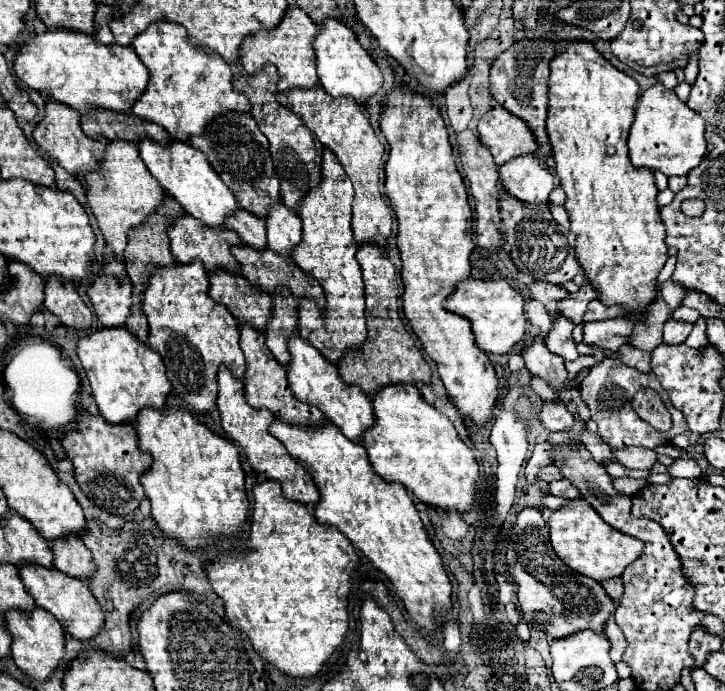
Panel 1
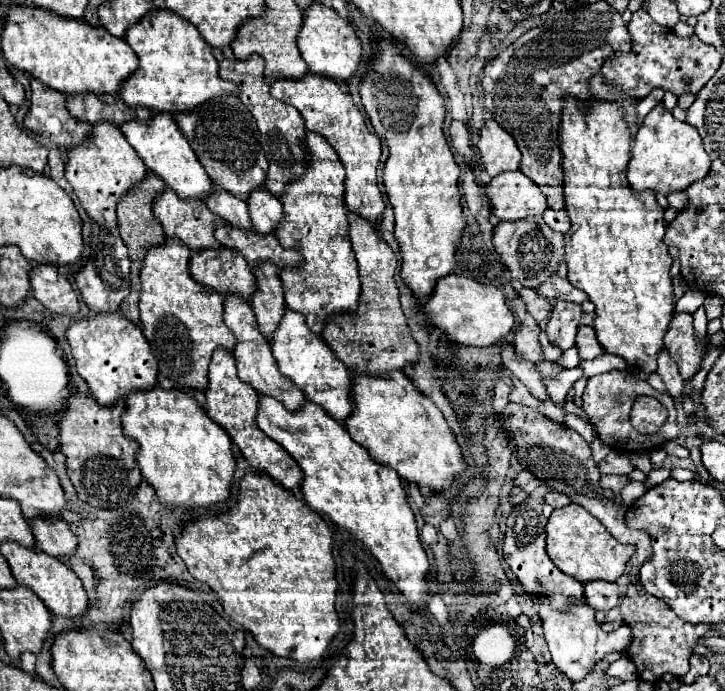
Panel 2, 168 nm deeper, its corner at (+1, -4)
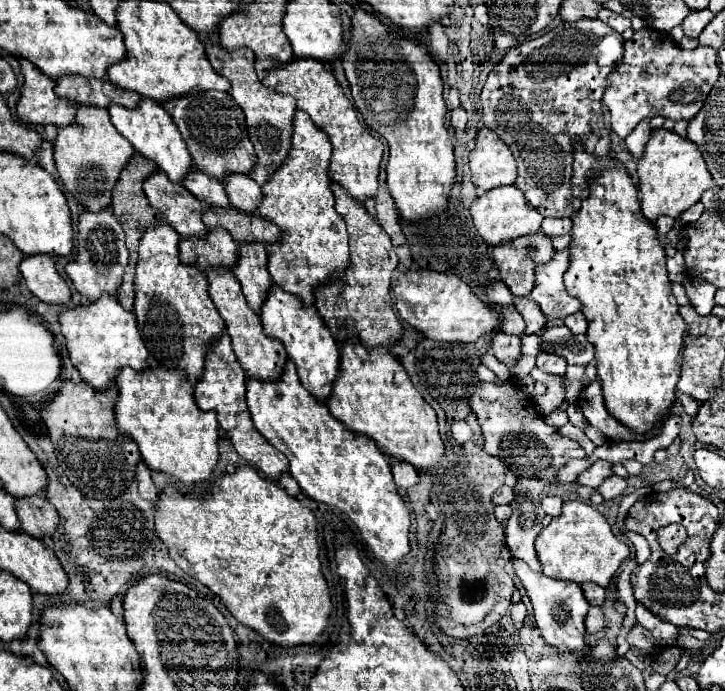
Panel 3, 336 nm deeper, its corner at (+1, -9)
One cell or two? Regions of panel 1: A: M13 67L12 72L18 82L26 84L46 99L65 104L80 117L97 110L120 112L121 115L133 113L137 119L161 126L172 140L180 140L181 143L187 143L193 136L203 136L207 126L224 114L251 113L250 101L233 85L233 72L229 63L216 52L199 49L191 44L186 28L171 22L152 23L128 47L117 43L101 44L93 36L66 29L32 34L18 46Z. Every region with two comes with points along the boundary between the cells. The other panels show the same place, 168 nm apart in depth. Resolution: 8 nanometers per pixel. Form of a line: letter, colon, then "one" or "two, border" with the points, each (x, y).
A: two, border (131, 45), (149, 74), (147, 86), (131, 106), (131, 112)

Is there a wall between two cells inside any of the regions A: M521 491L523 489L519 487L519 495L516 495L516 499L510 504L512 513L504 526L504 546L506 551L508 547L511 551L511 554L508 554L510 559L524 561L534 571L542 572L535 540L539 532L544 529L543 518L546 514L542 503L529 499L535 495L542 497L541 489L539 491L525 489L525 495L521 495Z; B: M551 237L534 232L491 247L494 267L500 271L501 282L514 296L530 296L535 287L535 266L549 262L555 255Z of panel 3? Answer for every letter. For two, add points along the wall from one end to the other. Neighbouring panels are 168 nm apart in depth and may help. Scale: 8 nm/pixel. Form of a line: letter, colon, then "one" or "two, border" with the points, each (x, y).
A: one
B: one

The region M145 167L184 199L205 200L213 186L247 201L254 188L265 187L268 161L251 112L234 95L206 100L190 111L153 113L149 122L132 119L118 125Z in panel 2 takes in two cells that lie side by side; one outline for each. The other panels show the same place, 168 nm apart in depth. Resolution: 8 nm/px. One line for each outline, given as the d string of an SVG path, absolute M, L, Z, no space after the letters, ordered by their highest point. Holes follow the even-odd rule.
M234 95L206 100L190 111L174 113L175 123L189 141L213 184L247 201L254 188L265 187L268 161L251 112Z
M167 112L153 113L149 122L138 122L132 119L118 125L125 139L136 150L145 167L154 172L163 183L170 186L178 196L184 199L205 200L213 191L213 182L185 135L175 123L174 115Z

